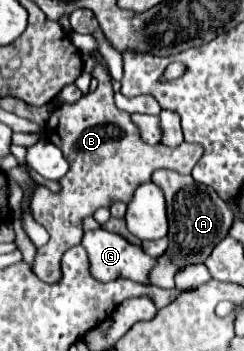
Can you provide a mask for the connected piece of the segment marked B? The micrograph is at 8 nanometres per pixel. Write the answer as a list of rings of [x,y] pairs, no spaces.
[[[96,64],[92,76],[98,80],[98,88],[82,96],[76,104],[64,104],[56,108],[44,128],[46,138],[62,148],[64,158],[70,164],[70,170],[60,180],[60,192],[48,190],[44,184],[34,188],[32,216],[48,230],[50,242],[36,252],[32,272],[48,284],[60,280],[62,254],[68,248],[80,244],[82,218],[86,214],[92,216],[96,208],[110,206],[112,200],[128,202],[136,186],[148,182],[156,168],[172,168],[180,174],[190,174],[194,164],[200,160],[200,154],[204,152],[200,144],[182,142],[178,148],[168,148],[162,144],[150,146],[142,142],[138,128],[130,120],[130,114],[116,108],[110,76],[100,64]]]

